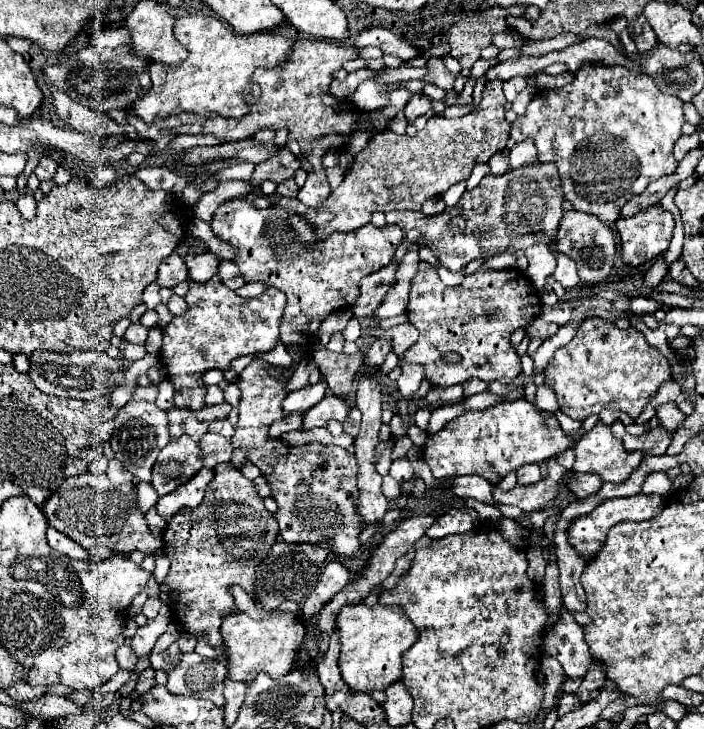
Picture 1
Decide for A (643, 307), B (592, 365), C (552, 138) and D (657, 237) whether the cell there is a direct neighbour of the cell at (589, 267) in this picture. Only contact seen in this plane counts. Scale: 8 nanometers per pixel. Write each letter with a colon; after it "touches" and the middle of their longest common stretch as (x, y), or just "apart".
A: apart
B: apart
C: touches (596, 216)
D: touches (617, 241)

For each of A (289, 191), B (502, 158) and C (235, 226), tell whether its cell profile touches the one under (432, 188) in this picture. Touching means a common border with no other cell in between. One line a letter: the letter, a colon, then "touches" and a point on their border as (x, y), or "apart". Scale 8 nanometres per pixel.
A: touches (285, 196)
B: touches (495, 154)
C: touches (298, 216)

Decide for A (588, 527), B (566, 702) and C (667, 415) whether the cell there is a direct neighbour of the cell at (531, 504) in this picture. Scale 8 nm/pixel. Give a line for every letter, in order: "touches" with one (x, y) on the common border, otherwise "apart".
A: apart
B: apart
C: apart

